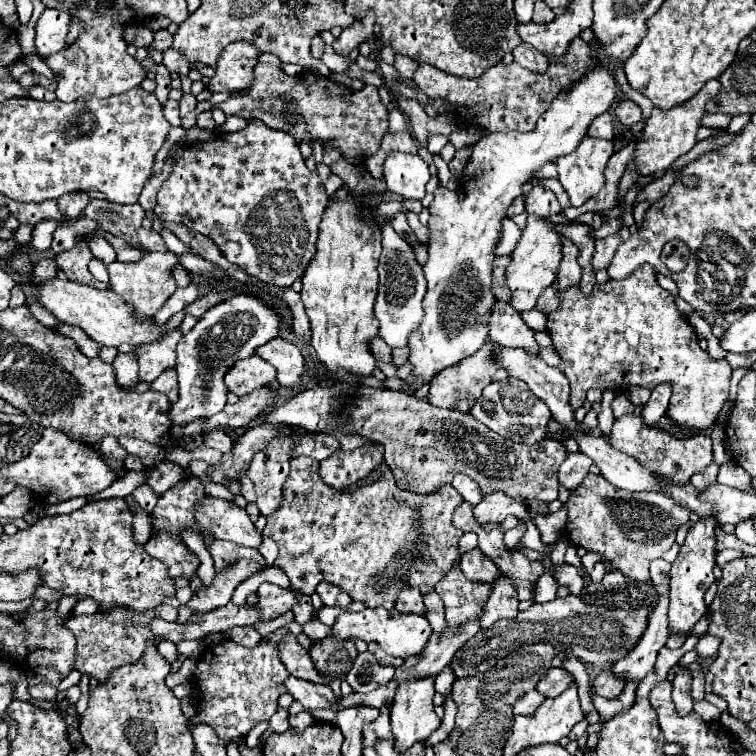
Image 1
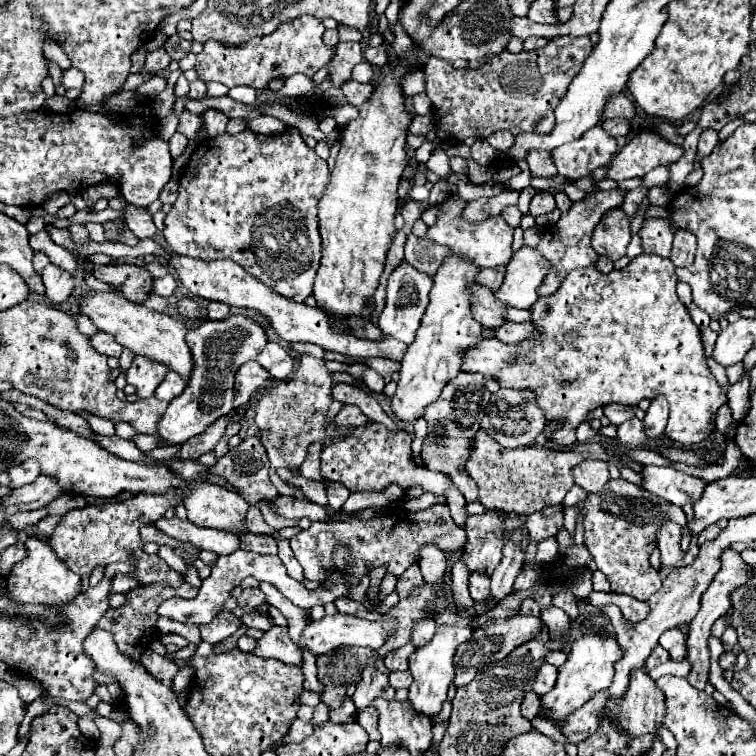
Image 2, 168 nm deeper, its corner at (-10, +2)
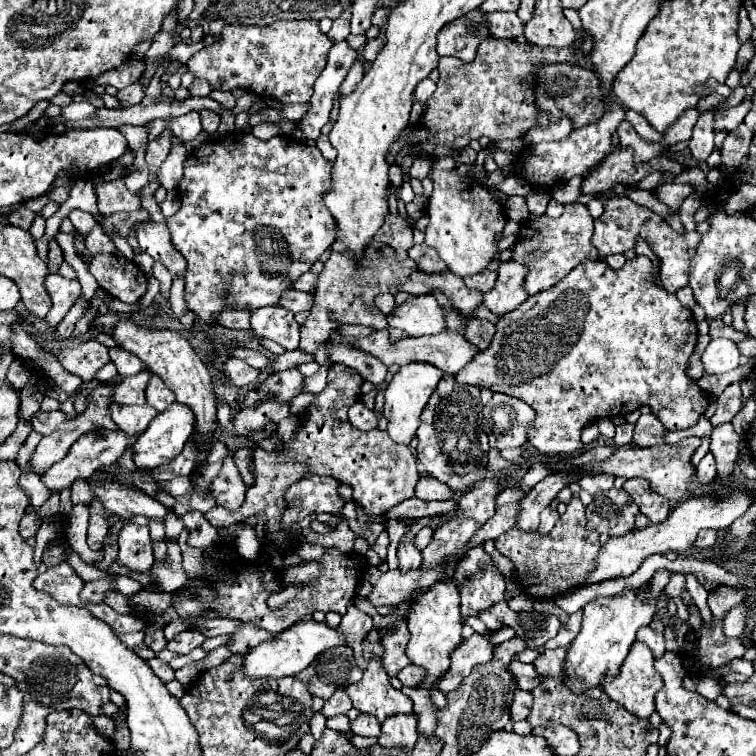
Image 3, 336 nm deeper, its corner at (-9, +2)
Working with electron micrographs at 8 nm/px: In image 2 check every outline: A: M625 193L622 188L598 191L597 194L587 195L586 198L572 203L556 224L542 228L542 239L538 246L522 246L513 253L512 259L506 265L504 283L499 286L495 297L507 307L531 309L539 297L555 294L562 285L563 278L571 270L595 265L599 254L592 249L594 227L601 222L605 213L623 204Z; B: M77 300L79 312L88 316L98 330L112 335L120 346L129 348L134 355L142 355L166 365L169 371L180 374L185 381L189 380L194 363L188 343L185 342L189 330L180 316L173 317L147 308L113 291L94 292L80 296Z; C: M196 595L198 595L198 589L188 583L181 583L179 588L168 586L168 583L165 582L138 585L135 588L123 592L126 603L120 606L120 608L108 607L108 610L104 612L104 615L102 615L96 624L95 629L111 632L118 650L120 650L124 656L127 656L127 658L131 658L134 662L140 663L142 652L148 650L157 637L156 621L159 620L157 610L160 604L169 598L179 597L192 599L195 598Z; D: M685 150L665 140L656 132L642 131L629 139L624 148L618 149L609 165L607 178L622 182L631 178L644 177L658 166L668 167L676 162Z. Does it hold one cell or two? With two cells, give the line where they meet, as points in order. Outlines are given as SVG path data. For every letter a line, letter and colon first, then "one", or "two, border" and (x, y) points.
A: two, border (535, 248), (548, 261), (547, 273), (537, 290), (539, 296)
B: one
C: one
D: one

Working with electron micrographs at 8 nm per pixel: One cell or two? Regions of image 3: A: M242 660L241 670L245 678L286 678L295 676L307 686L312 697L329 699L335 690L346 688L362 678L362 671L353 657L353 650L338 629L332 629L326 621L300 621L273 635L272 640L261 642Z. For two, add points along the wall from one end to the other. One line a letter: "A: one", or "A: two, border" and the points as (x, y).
A: two, border (345, 645), (336, 645), (324, 650), (304, 669), (294, 675)

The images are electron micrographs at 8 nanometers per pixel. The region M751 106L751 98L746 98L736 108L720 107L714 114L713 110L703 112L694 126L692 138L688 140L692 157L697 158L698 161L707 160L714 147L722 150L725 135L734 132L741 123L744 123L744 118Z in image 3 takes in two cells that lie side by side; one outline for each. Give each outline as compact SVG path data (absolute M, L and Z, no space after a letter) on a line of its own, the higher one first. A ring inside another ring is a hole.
M746 98L736 108L717 108L714 117L714 143L717 150L722 150L722 141L724 141L725 135L734 132L741 123L744 123L744 118L751 106L751 98Z
M713 110L703 112L694 126L692 138L688 140L692 157L698 161L707 160L715 147L714 117Z

